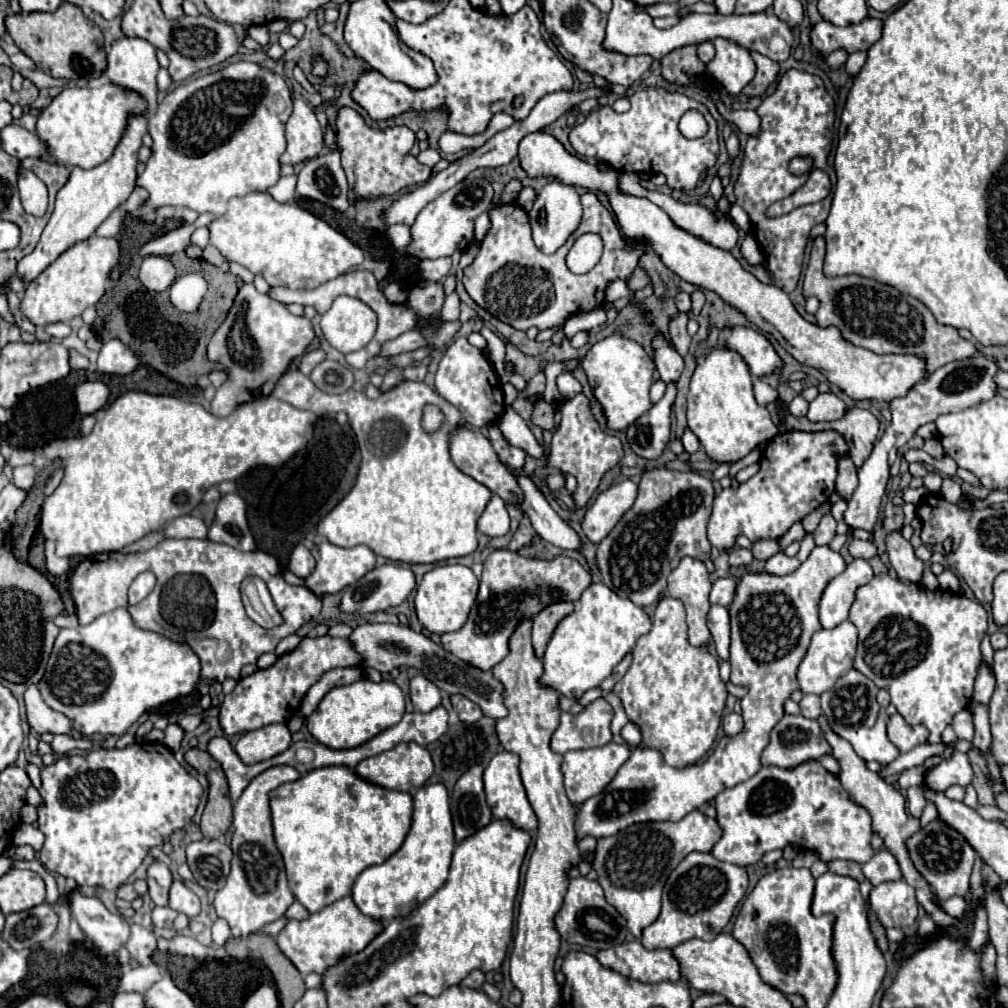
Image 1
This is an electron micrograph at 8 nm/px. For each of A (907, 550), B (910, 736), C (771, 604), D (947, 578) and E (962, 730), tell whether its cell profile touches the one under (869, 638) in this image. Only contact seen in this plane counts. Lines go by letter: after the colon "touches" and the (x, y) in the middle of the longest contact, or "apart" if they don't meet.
A: touches (906, 580)
B: touches (909, 723)
C: apart
D: touches (948, 590)
E: touches (957, 713)

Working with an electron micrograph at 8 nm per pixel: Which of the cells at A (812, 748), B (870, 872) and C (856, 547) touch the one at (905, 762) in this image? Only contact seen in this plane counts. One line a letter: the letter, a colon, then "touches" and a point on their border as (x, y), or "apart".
A: apart
B: apart
C: apart

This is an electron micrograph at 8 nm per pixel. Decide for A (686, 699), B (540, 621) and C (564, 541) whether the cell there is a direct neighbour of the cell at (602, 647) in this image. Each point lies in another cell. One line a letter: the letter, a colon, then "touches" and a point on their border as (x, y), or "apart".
A: touches (644, 634)
B: touches (556, 627)
C: apart

